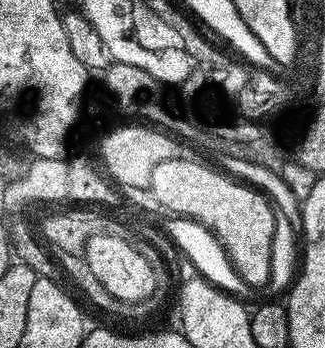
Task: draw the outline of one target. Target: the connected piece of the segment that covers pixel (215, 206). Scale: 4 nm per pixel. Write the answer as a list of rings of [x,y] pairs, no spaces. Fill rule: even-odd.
[[[165,160],[155,166],[149,188],[163,207],[177,207],[177,211],[197,215],[197,219],[205,219],[205,223],[209,223],[209,227],[221,235],[249,289],[268,288],[272,238],[275,237],[276,227],[274,204],[260,190],[220,170],[212,171],[210,167],[208,162],[196,164],[195,161]]]

